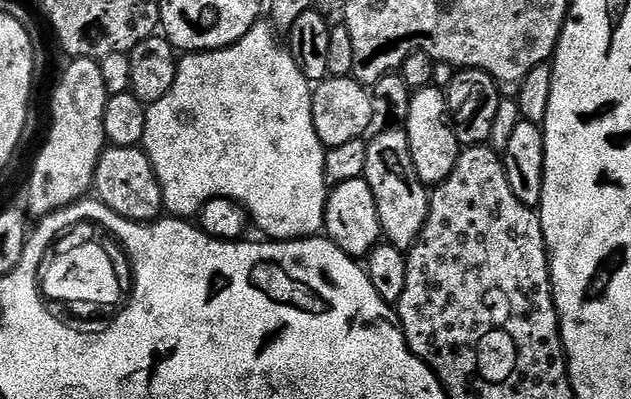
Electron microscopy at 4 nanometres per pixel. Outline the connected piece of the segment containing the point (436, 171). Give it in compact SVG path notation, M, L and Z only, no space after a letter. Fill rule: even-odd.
M435 86L416 88L409 96L407 117L403 121L403 129L407 133L407 141L411 149L411 165L415 165L415 173L419 181L426 185L442 183L455 167L455 161L460 157L463 147L457 141L453 125L447 118L447 95L444 90Z

